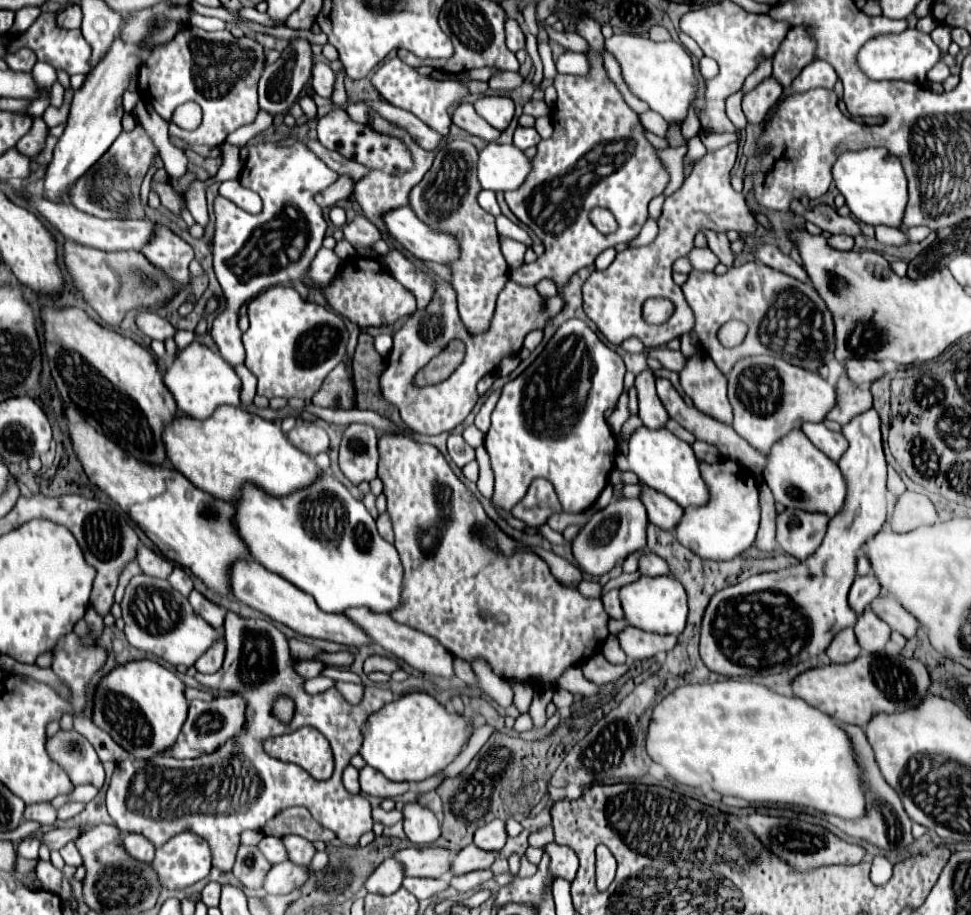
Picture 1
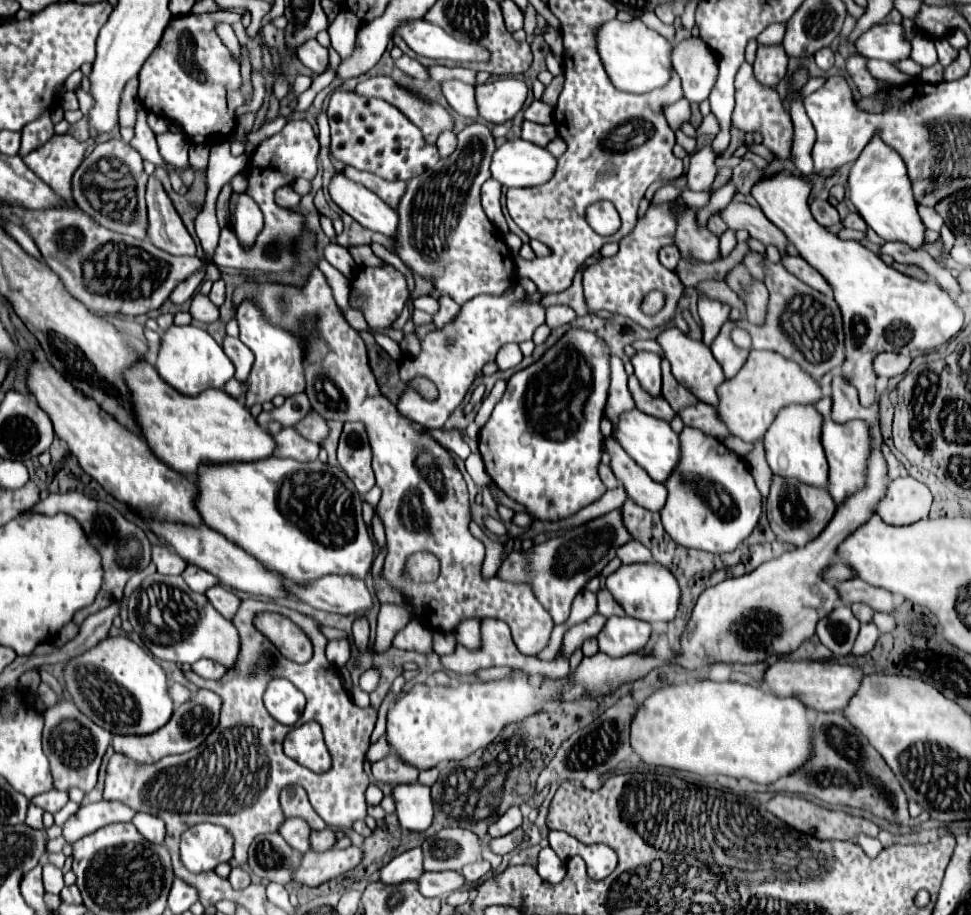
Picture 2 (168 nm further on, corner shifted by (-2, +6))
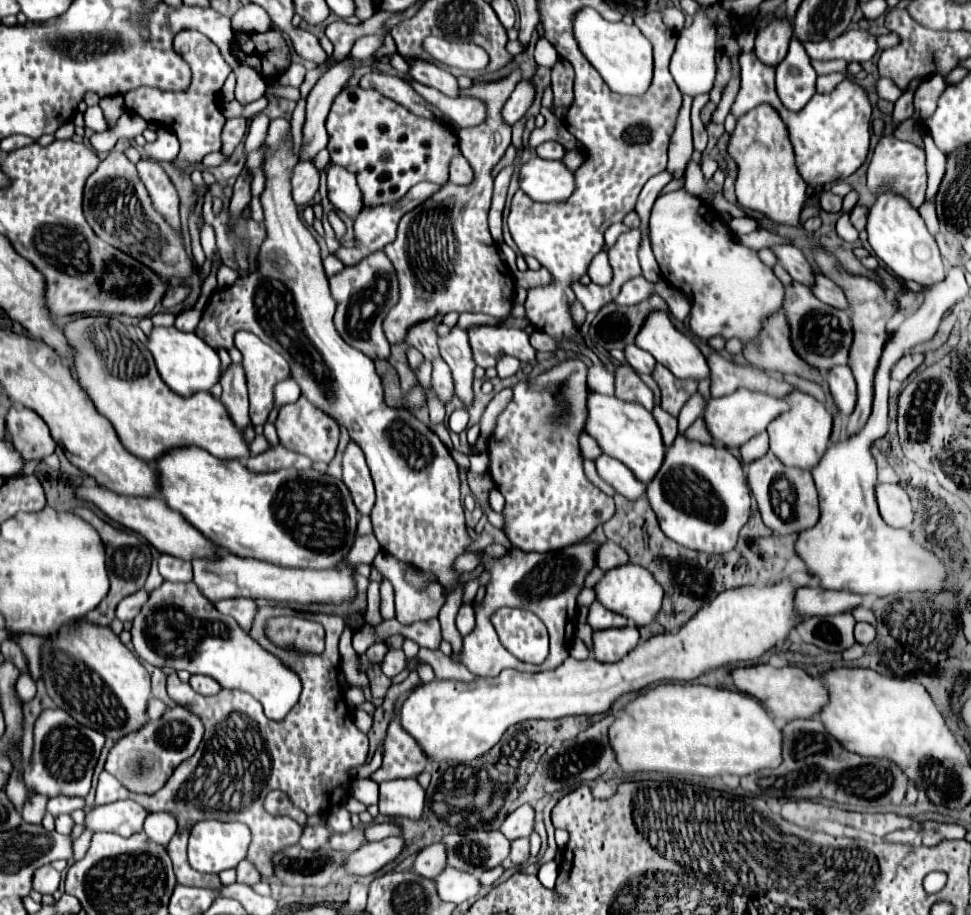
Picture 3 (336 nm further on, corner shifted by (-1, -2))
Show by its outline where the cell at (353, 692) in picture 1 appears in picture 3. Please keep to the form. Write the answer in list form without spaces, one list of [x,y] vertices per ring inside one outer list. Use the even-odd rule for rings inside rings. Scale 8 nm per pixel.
[[[354,709],[354,723],[356,723],[356,727],[360,729],[360,731],[368,731],[370,729],[370,725],[372,725],[372,717],[364,711],[364,709]]]

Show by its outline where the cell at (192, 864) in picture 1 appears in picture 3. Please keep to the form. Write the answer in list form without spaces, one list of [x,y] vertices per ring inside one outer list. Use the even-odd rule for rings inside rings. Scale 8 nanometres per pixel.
[[[200,821],[192,827],[188,839],[188,861],[190,867],[200,873],[220,873],[224,869],[234,869],[248,851],[250,829],[242,823],[222,823],[222,821]]]

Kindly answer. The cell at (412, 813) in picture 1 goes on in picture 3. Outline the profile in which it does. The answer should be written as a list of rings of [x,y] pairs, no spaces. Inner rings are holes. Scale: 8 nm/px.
[[[394,779],[380,785],[380,813],[386,817],[406,817],[410,821],[422,819],[424,789],[416,779]]]

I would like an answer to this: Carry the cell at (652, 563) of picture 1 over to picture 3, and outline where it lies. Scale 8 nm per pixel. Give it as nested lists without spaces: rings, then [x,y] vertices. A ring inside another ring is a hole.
[[[606,541],[598,549],[598,567],[602,567],[604,571],[620,567],[620,565],[626,565],[626,563],[630,563],[630,559],[628,559],[626,551],[622,551],[622,547],[618,543]]]

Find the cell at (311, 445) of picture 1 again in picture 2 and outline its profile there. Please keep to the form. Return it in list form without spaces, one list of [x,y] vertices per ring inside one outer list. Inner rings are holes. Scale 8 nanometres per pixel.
[[[281,427],[281,431],[273,437],[275,439],[275,457],[291,457],[299,461],[315,461],[319,453],[319,445],[307,443],[293,427]]]

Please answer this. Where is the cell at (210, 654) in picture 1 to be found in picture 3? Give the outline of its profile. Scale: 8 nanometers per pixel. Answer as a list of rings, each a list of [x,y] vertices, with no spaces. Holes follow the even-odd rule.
[[[192,675],[190,685],[200,695],[216,695],[222,689],[218,681],[214,681],[212,677],[204,677],[204,675]]]

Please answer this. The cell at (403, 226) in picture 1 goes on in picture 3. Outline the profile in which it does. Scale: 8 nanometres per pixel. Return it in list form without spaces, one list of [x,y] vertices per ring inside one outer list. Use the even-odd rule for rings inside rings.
[[[332,165],[328,171],[328,199],[334,209],[342,211],[350,219],[356,219],[362,211],[362,193],[356,185],[356,175]]]

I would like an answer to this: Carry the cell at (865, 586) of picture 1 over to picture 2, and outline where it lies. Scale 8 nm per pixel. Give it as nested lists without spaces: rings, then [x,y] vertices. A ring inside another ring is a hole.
[[[853,603],[851,609],[853,609],[855,617],[857,617],[861,623],[869,623],[869,621],[873,619],[873,609],[867,607],[867,605],[863,605],[863,603]]]

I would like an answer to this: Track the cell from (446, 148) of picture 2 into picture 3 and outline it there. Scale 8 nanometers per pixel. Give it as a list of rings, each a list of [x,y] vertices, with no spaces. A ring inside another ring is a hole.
[[[456,155],[450,161],[450,181],[452,183],[470,183],[472,181],[472,167],[468,165],[468,161],[464,159],[464,155]]]

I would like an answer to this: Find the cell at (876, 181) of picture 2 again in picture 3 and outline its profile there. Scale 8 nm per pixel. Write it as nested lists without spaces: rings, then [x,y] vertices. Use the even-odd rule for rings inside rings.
[[[892,189],[874,195],[874,203],[868,207],[868,243],[878,259],[882,259],[898,277],[906,281],[918,281],[922,285],[932,285],[944,281],[946,269],[938,251],[934,237],[928,233],[924,219],[918,209],[914,209],[908,199],[896,195]]]

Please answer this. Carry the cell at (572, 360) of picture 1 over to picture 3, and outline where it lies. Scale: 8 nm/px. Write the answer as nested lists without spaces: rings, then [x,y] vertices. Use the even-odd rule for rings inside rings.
[[[572,357],[534,379],[516,383],[512,391],[514,397],[498,415],[494,431],[488,439],[488,473],[496,489],[506,499],[506,507],[502,513],[506,521],[504,533],[508,535],[512,545],[522,551],[546,553],[568,547],[588,537],[596,529],[596,525],[606,523],[610,515],[614,515],[614,499],[594,487],[584,475],[582,467],[584,457],[578,437],[586,429],[586,399],[590,393],[588,367],[580,357]]]

